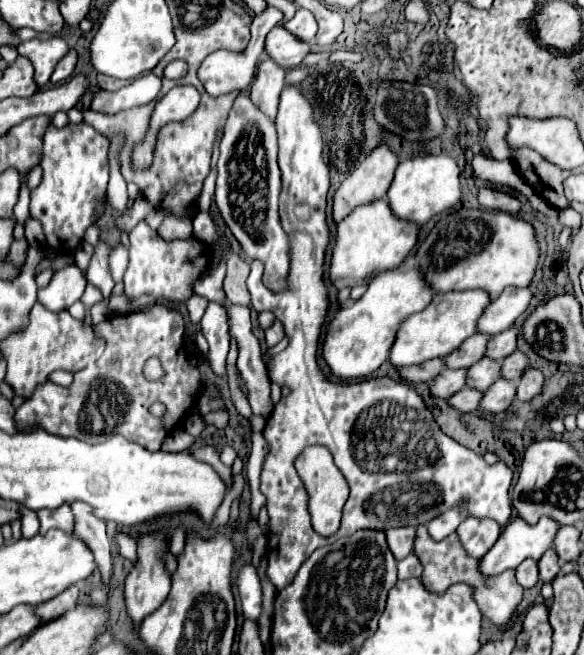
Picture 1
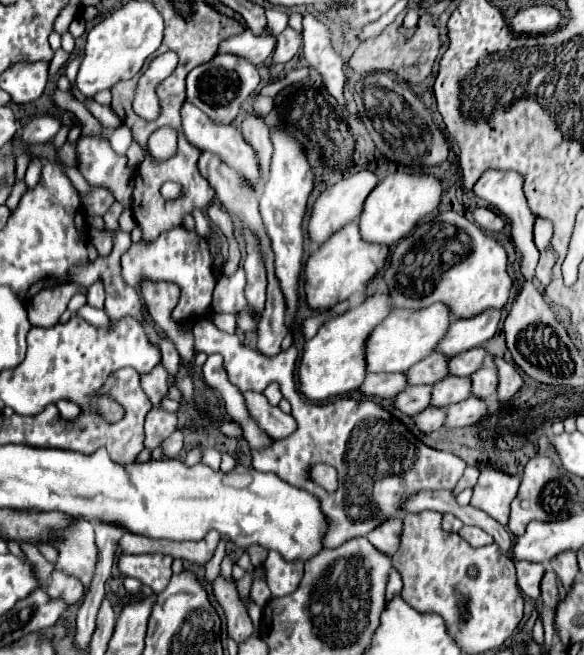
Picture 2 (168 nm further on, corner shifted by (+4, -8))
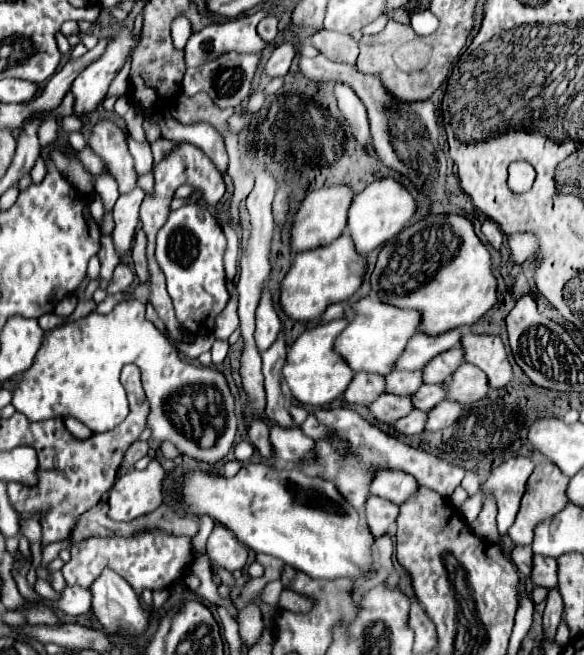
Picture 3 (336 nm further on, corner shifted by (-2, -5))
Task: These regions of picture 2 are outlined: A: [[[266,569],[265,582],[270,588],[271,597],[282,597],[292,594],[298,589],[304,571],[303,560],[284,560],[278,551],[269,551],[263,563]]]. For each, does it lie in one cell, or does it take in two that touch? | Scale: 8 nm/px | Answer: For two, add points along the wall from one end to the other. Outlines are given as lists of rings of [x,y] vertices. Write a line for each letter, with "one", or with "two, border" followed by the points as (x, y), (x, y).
A: one

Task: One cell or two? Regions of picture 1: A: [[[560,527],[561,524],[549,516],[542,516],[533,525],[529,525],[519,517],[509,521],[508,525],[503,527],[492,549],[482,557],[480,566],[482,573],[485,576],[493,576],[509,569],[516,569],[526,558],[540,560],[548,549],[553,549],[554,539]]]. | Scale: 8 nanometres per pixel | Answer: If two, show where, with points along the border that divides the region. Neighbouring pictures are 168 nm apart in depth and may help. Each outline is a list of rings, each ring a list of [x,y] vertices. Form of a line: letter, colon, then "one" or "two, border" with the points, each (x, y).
A: one

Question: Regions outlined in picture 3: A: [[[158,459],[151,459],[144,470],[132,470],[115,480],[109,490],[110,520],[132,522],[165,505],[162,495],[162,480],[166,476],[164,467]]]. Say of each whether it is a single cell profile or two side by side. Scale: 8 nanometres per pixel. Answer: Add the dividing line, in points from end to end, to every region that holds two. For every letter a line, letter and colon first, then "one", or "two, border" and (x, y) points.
A: one

